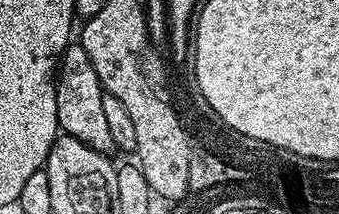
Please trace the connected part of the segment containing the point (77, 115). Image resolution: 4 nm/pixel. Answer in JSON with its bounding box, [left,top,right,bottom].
[55,43,114,155]

